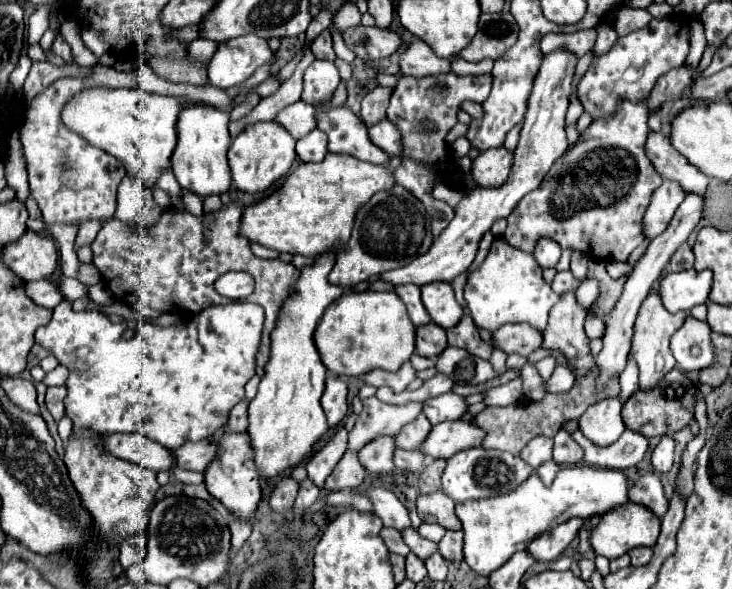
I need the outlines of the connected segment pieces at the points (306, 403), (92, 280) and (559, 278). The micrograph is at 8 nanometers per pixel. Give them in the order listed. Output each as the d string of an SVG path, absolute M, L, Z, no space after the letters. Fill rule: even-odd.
M336 247L316 255L310 265L300 269L300 277L292 283L290 295L284 299L276 327L270 335L270 359L264 367L258 393L248 407L248 435L252 437L254 463L262 479L278 477L304 463L312 453L314 443L328 431L326 415L320 407L326 367L320 361L312 333L326 307L344 293L342 287L328 281L328 273L332 271L334 261Z
M81 264L77 279L83 284L89 286L95 285L100 281L101 274L94 265Z
M560 271L560 273L556 273L556 277L552 279L552 289L554 289L558 295L562 295L564 291L574 291L574 289L578 289L578 285L580 285L580 283L576 283L576 279L572 277L570 271Z

